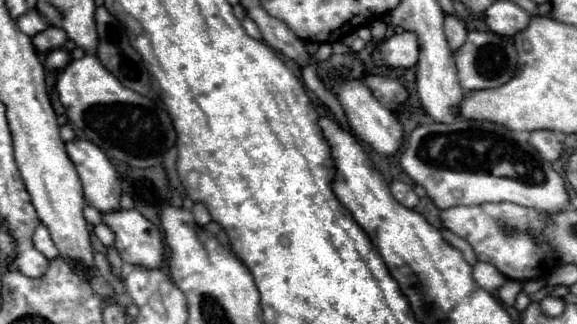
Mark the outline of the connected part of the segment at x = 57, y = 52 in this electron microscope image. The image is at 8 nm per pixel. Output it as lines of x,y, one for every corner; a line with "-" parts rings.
54,49
46,55
46,67
52,69
52,71
64,69
68,65
68,61
70,61
70,55
68,55
66,49

